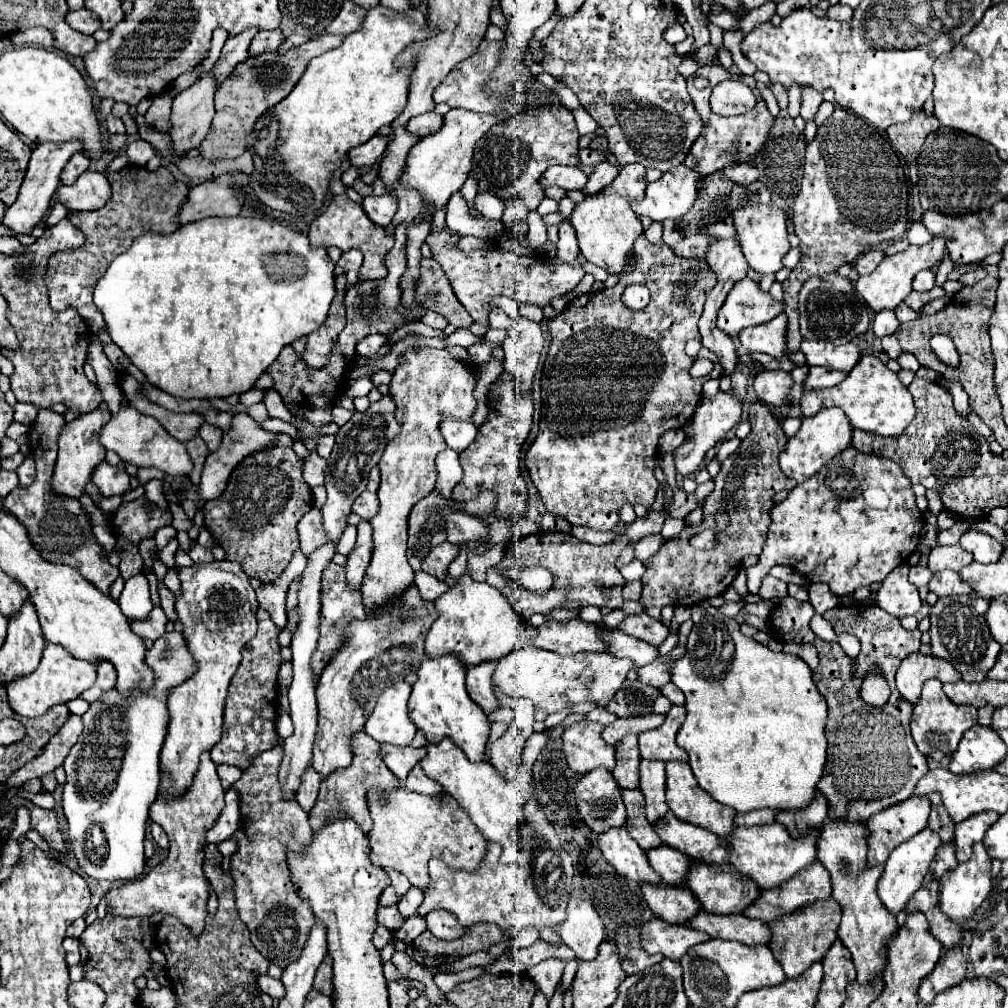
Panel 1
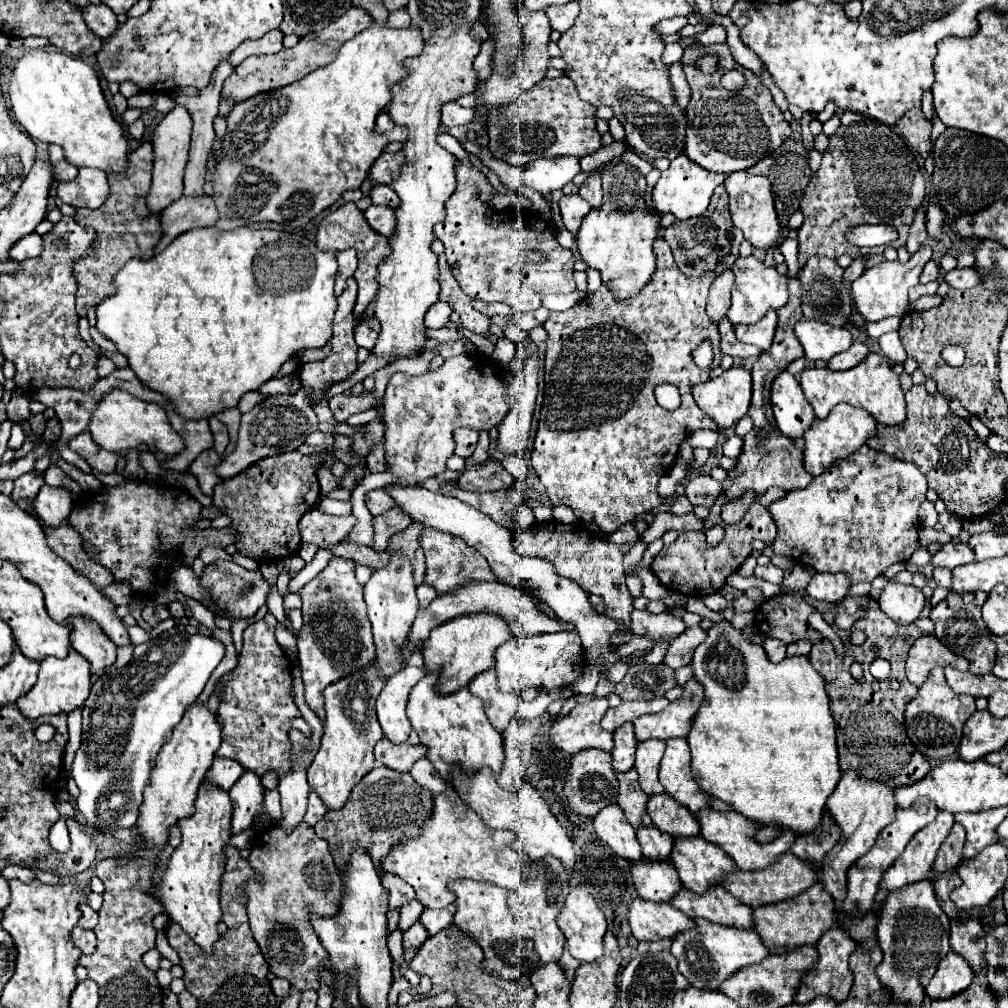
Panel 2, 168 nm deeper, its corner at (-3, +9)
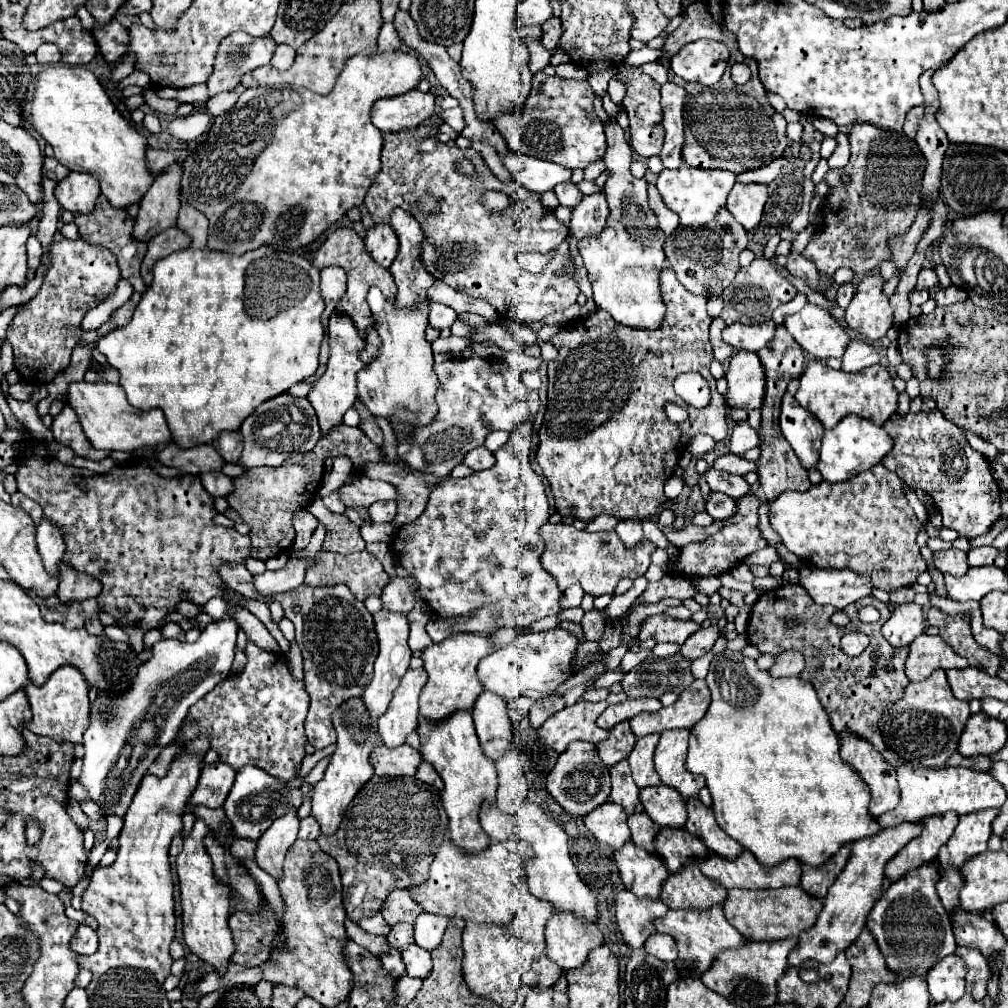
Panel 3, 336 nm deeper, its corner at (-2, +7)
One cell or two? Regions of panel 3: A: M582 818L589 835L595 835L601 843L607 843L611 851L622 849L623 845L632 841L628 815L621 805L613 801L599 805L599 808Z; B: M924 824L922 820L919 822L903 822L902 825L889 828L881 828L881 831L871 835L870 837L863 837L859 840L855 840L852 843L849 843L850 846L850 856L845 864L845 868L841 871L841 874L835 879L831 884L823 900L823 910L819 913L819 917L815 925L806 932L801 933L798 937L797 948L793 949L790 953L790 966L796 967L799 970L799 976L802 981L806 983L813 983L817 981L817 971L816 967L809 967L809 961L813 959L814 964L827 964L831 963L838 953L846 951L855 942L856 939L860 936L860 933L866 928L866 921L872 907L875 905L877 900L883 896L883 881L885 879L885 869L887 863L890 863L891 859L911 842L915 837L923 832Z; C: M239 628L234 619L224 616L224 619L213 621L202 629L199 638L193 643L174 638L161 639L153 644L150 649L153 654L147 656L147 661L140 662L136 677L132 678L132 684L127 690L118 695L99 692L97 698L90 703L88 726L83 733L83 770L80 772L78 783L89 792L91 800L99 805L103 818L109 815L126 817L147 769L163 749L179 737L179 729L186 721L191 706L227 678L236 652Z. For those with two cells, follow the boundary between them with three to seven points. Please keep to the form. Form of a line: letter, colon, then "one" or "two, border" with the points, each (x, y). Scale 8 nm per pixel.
A: one
B: one
C: one

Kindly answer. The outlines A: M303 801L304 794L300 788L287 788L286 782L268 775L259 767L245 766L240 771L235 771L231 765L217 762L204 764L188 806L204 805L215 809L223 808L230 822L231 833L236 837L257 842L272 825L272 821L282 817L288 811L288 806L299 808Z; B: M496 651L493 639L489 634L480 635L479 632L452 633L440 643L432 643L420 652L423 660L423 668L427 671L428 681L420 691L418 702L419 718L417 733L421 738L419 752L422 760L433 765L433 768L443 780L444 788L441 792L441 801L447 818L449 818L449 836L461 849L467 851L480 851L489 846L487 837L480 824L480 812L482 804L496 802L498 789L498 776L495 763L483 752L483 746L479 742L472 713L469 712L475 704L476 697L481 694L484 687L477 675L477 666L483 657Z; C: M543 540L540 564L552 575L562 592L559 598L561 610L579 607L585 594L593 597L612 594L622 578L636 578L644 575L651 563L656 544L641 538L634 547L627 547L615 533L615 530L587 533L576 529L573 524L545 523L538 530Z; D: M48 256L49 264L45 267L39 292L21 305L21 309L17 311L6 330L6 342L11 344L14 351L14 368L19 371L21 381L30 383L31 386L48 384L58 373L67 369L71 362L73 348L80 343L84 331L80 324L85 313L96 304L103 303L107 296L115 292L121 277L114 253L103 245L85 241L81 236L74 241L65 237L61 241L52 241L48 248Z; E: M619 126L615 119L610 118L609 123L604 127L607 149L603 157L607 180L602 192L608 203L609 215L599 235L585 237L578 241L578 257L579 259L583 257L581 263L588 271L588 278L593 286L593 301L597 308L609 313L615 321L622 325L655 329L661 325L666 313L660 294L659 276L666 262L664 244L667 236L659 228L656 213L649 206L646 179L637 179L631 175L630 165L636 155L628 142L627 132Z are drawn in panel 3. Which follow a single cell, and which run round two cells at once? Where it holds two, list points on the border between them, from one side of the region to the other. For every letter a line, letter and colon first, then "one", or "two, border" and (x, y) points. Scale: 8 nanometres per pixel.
A: two, border (237, 771), (232, 787), (221, 805), (222, 807)
B: two, border (468, 711), (466, 709), (455, 710), (438, 720), (428, 719), (424, 716), (419, 717)
C: two, border (562, 592), (567, 586), (577, 583), (586, 593)
D: one
E: one

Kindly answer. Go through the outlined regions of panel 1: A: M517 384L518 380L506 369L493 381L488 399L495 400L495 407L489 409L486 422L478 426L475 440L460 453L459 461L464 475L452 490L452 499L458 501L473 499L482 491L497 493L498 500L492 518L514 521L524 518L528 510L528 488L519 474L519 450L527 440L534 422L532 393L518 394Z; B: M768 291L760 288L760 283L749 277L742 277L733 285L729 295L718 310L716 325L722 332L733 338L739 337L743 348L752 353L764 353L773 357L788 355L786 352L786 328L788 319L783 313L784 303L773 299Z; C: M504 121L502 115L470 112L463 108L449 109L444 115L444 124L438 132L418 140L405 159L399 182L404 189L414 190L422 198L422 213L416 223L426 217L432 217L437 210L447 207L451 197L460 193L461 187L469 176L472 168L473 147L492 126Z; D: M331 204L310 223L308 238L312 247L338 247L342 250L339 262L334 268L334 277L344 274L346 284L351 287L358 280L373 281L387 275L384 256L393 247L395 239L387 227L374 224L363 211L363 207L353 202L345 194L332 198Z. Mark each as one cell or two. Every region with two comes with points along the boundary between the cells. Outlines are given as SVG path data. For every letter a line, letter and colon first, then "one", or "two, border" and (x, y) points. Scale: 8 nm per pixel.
A: one
B: two, border (782, 313), (775, 315), (764, 323), (747, 326), (739, 336)
C: one
D: two, border (342, 252), (357, 248), (363, 254), (362, 263), (358, 270), (358, 279)

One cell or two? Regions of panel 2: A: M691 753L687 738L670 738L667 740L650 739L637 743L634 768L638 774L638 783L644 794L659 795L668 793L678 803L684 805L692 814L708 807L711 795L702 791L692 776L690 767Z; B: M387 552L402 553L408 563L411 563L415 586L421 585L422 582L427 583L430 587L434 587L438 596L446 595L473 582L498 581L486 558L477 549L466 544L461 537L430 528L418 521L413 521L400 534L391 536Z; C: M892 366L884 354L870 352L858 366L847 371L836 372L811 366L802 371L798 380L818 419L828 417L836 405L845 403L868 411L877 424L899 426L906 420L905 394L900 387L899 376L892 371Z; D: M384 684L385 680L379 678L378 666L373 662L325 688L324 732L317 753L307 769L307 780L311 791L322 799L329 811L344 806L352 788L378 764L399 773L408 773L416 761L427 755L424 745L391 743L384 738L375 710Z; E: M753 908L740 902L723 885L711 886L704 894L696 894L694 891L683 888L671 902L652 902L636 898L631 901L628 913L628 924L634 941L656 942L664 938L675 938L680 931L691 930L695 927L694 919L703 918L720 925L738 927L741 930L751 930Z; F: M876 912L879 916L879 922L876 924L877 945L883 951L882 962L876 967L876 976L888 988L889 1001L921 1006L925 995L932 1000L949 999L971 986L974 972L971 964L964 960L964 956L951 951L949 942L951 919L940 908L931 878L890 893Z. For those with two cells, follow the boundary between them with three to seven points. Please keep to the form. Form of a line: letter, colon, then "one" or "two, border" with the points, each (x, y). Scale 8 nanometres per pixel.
A: two, border (665, 740), (665, 749), (658, 768), (658, 779), (665, 791)
B: two, border (425, 526), (418, 537), (419, 547), (423, 552), (425, 562), (424, 581)
C: one
D: two, border (383, 738), (373, 749), (374, 759), (378, 763)
E: two, border (670, 903), (682, 911), (693, 920)
F: two, border (950, 950), (937, 963), (924, 989), (925, 994)

